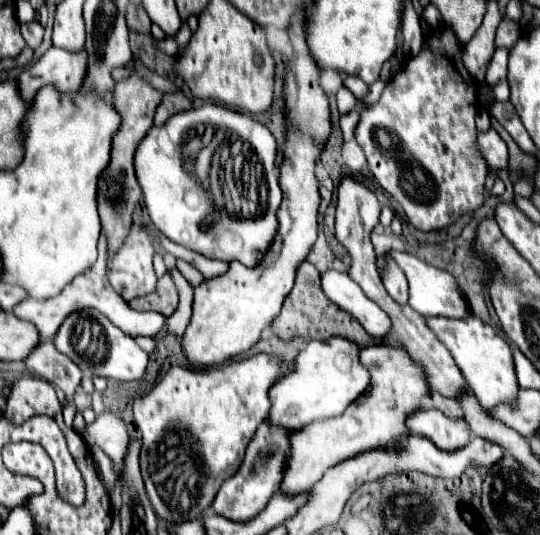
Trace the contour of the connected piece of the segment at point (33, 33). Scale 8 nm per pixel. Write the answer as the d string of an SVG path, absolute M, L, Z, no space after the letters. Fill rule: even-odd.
M33 21L33 23L23 23L23 25L21 25L21 35L23 35L25 43L27 43L31 49L37 49L37 47L41 45L41 41L43 41L43 27L41 27L37 21Z

